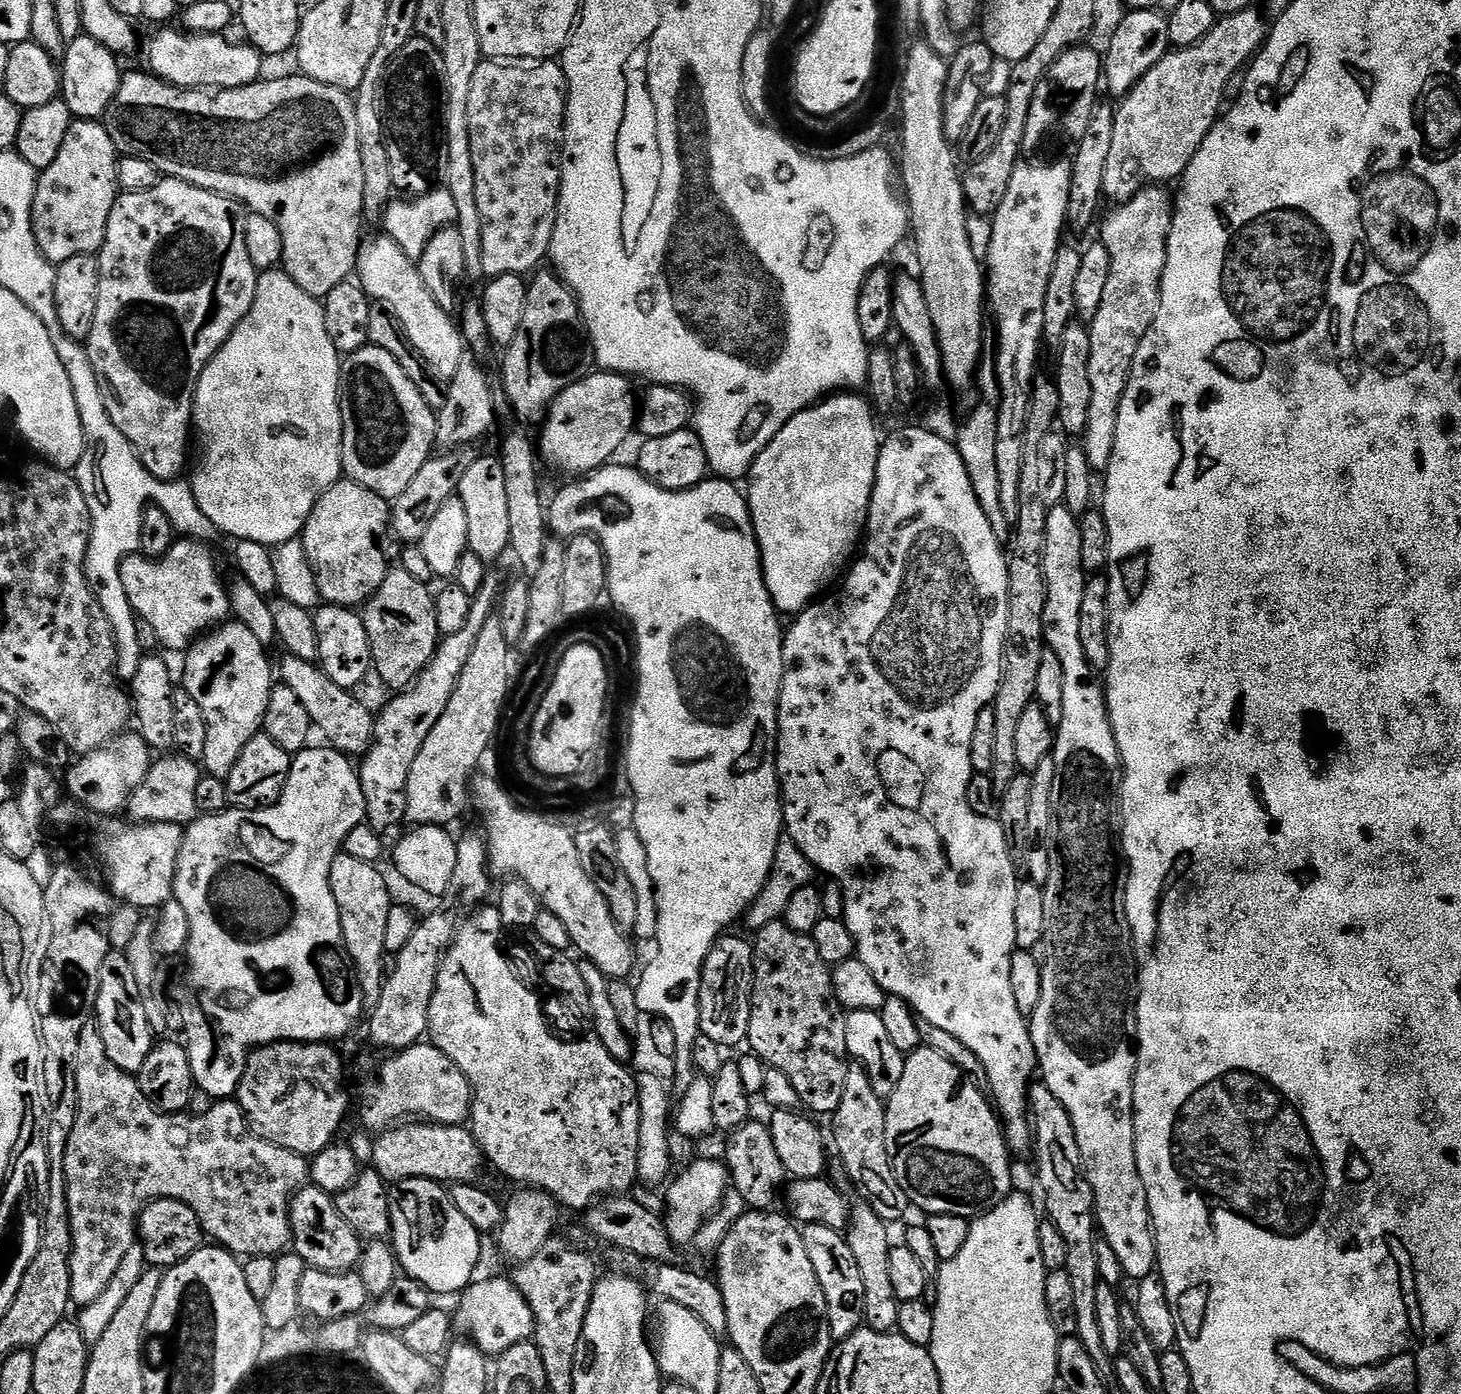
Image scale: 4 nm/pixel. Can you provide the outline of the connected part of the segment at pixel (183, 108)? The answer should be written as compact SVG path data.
M147 71L123 73L118 94L114 102L110 102L108 111L102 117L102 123L114 142L117 153L120 156L133 156L134 158L146 158L150 166L157 168L165 177L182 182L190 182L202 190L216 192L220 196L228 196L231 200L237 200L244 205L251 214L262 214L262 218L270 218L278 231L282 233L282 250L284 258L282 270L306 294L323 298L334 290L334 286L345 283L348 275L356 272L356 260L360 256L362 235L360 231L366 228L364 218L364 195L366 194L366 174L362 174L362 146L358 143L358 114L356 113L356 101L347 92L334 86L326 86L326 82L314 82L314 78L303 74L296 76L280 76L277 80L261 78L254 84L247 84L241 88L222 88L219 90L201 90L198 88L178 88L174 84L168 84L159 76L153 76Z

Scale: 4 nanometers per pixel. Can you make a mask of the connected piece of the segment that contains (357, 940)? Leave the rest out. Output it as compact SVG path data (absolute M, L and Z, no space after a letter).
M341 851L330 866L330 890L334 894L334 902L338 902L344 948L354 965L356 981L368 1010L378 1006L378 1000L382 998L386 975L386 922L393 906L385 873L380 873L378 869L375 863L351 857L345 851Z

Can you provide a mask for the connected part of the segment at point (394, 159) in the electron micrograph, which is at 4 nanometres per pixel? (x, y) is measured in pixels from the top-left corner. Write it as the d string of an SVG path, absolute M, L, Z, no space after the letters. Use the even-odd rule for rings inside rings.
M414 38L394 54L384 77L382 107L384 129L390 150L392 187L409 197L424 196L447 178L447 126L444 121L444 54L437 45Z

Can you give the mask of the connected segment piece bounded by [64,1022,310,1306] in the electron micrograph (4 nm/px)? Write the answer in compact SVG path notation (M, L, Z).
M89 1022L78 1038L76 1121L66 1142L64 1173L72 1235L70 1294L73 1305L83 1306L94 1302L110 1286L114 1274L118 1274L118 1265L128 1251L137 1247L140 1214L154 1200L186 1202L198 1214L205 1237L237 1258L275 1258L289 1251L294 1244L290 1224L292 1197L309 1183L310 1164L305 1157L256 1135L235 1099L221 1099L201 1116L159 1112L142 1094L139 1079L110 1062L100 1027Z

